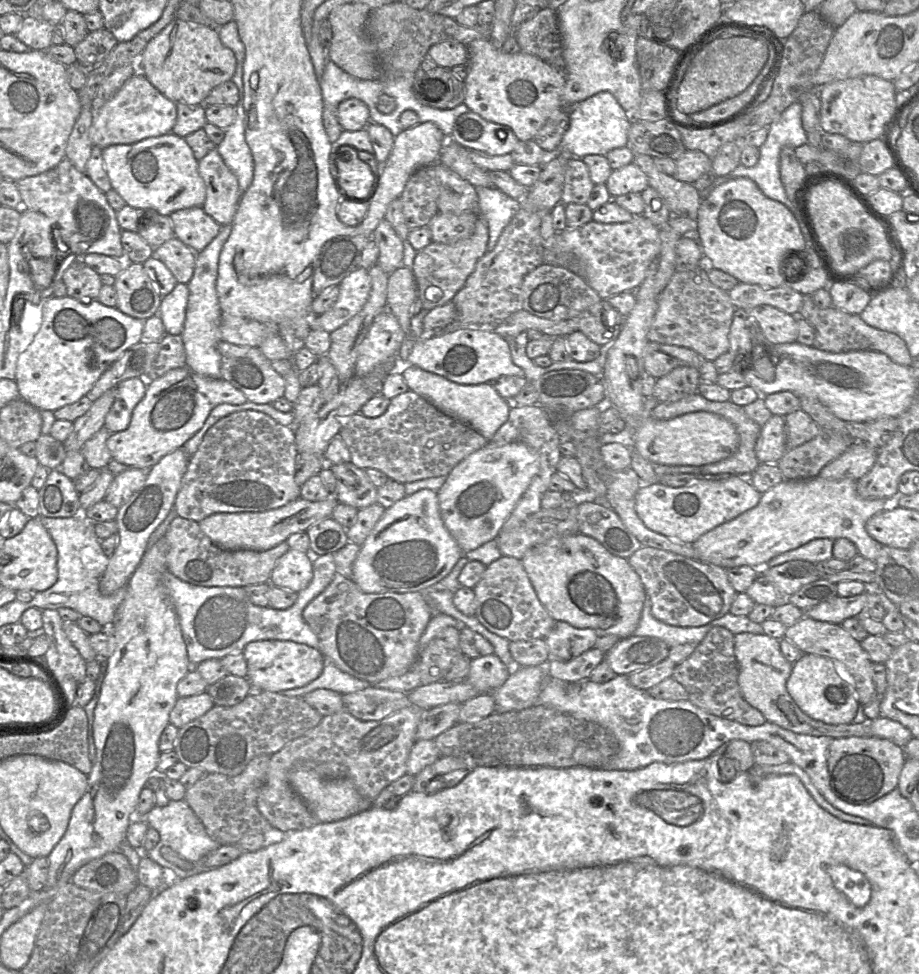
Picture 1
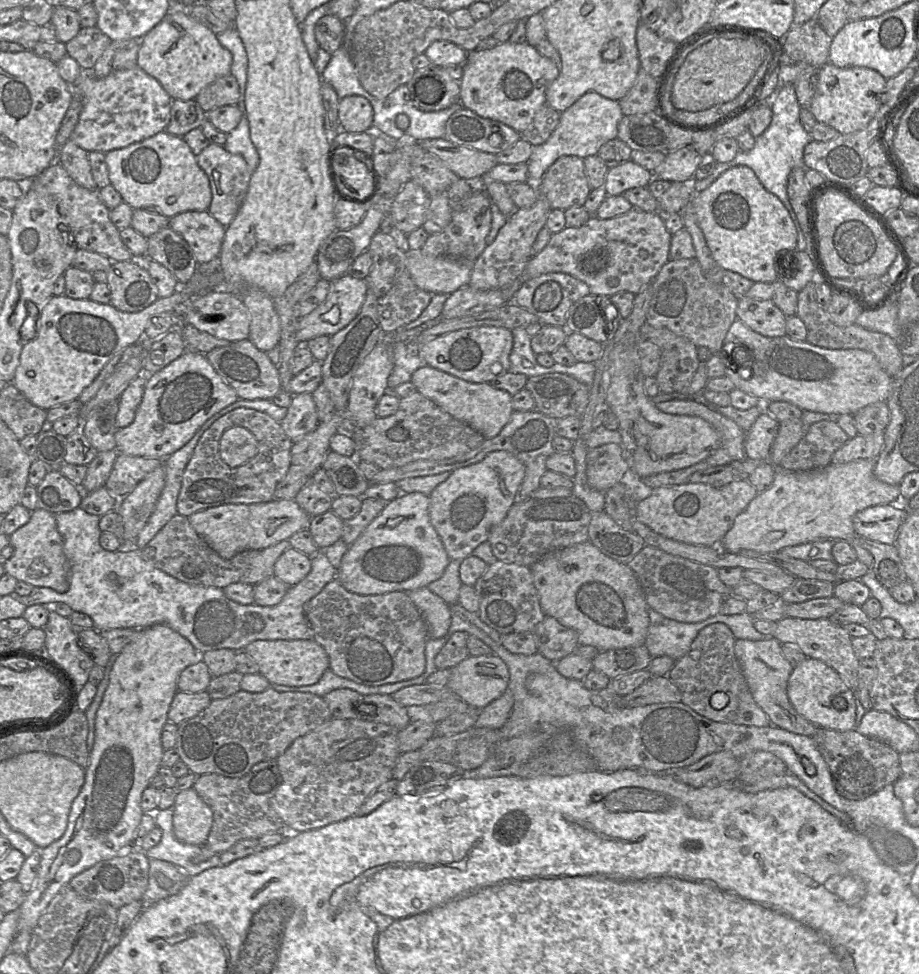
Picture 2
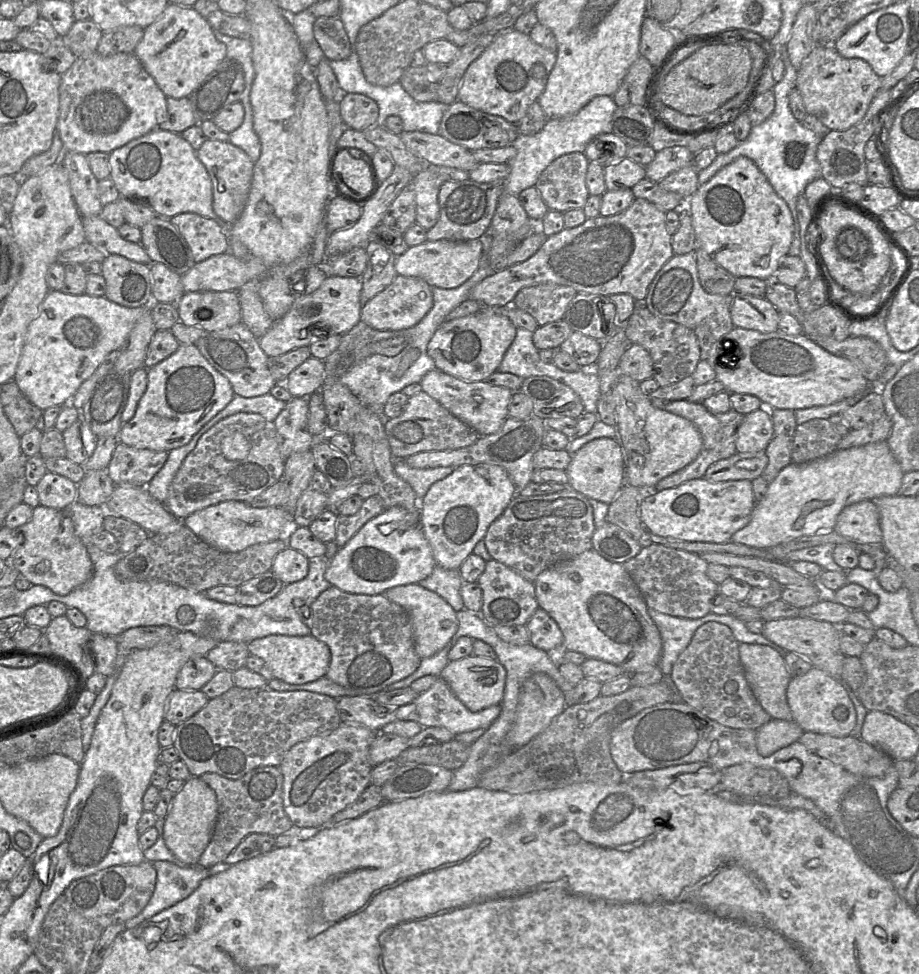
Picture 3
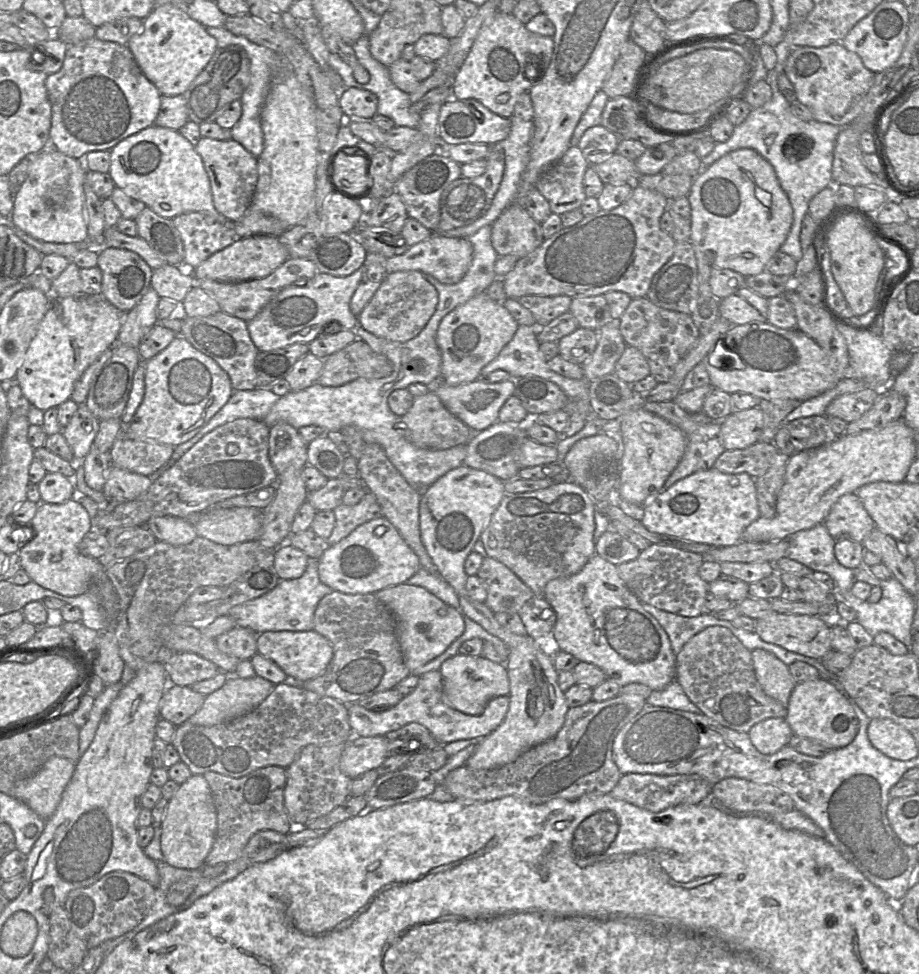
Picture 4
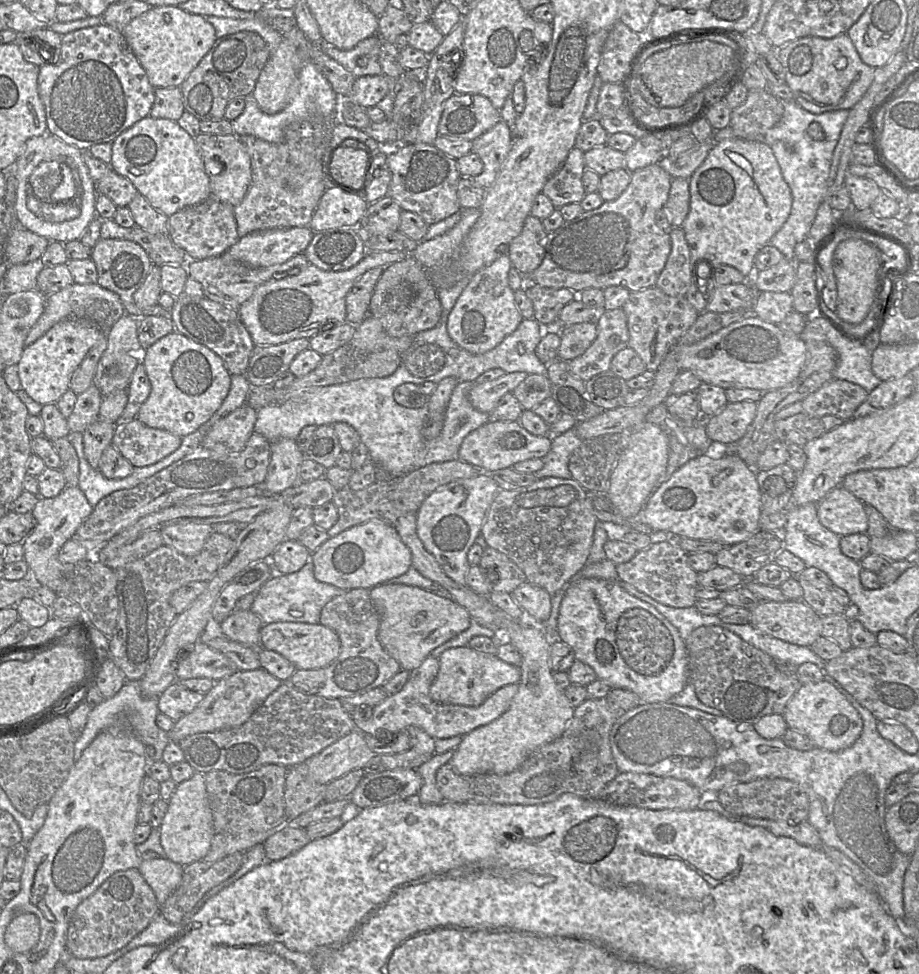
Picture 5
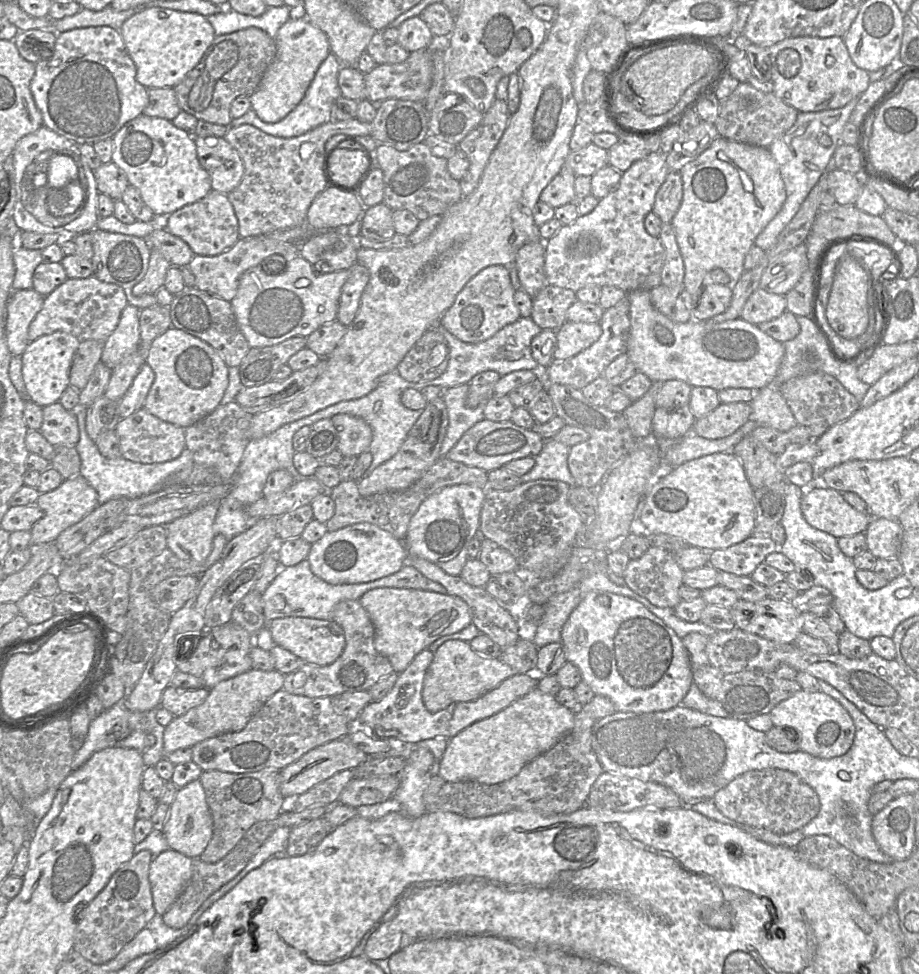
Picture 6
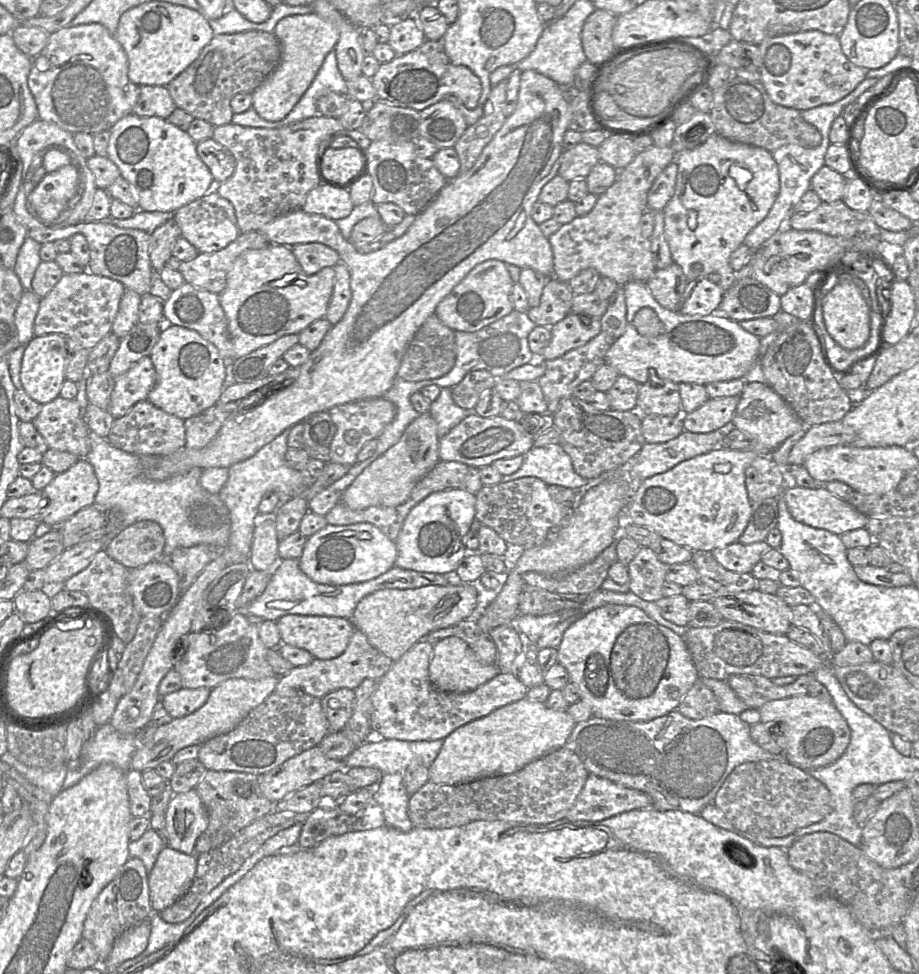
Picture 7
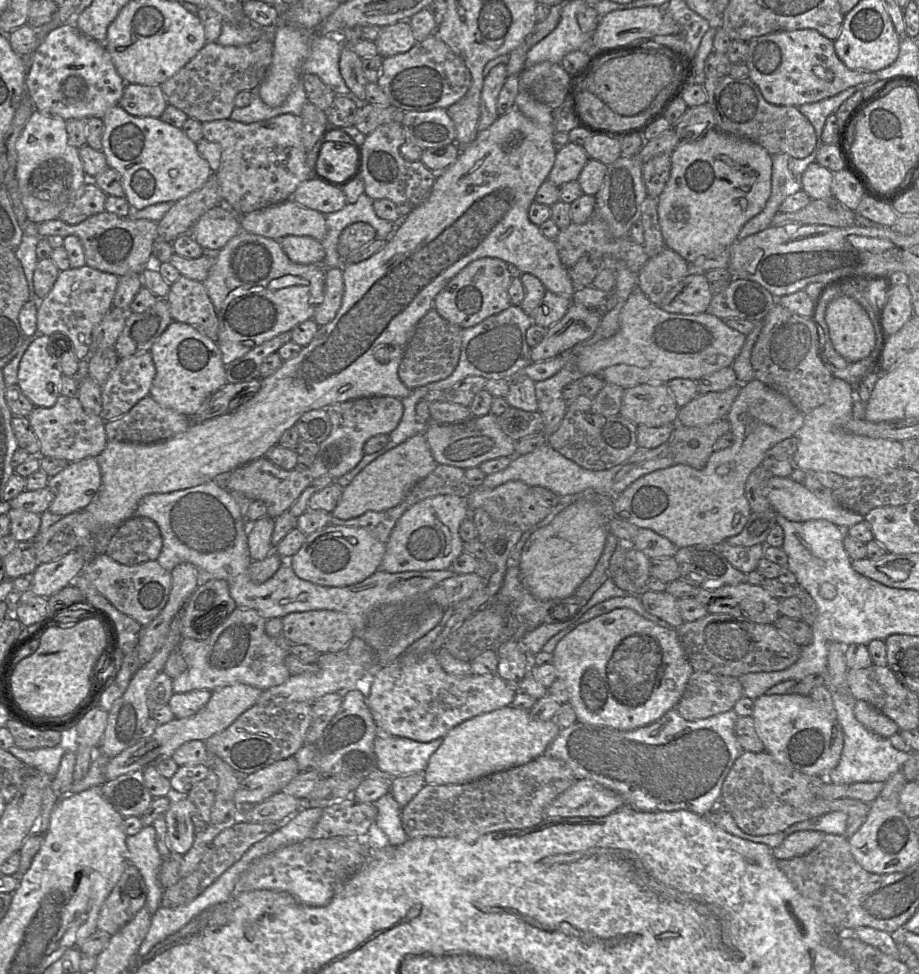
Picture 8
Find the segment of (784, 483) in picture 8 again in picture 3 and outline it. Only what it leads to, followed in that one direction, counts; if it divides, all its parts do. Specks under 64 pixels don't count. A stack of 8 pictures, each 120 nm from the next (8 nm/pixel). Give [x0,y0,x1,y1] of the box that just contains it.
[833,500,882,544]

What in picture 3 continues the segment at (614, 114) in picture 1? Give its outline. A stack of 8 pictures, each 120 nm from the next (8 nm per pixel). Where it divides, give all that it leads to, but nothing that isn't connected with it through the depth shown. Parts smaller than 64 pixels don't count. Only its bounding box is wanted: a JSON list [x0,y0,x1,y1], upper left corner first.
[503,95,617,196]

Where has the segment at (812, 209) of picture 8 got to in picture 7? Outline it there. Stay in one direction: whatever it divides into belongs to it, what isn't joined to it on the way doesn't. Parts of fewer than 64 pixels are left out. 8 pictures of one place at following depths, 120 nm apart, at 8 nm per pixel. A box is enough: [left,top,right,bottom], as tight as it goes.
[784,201,881,238]

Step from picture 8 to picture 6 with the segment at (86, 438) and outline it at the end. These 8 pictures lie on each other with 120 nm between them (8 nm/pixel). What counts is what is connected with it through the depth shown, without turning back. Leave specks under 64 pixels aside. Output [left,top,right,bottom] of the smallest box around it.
[39,401,79,447]

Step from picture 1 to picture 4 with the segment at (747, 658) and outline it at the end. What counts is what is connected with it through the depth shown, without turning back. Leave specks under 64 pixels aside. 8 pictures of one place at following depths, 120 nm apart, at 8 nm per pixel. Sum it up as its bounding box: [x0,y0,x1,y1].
[751,648,796,708]

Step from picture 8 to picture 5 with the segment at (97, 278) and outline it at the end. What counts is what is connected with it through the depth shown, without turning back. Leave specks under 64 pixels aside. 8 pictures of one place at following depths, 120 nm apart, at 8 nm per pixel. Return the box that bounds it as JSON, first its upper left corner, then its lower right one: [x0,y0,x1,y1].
[25,282,125,347]

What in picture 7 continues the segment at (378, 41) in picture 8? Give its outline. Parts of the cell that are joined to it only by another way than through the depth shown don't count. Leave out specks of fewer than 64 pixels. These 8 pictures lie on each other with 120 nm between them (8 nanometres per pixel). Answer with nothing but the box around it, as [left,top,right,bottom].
[387,17,426,54]

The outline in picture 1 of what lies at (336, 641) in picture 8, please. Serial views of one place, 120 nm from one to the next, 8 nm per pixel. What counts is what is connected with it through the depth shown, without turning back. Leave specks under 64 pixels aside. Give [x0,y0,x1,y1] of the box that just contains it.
[243,640,324,693]

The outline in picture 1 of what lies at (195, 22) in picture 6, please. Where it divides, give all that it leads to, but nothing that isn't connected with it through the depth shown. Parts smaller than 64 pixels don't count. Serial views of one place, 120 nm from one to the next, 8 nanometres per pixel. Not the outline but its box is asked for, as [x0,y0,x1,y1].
[137,19,236,105]

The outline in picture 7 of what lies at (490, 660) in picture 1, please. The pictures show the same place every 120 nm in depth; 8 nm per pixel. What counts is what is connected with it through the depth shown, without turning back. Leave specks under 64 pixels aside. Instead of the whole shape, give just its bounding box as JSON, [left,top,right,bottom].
[429,636,500,693]

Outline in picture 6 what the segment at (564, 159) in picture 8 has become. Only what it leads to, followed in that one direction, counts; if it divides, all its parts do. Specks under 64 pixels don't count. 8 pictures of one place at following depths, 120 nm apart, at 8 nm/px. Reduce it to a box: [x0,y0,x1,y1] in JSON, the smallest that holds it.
[565,143,608,177]

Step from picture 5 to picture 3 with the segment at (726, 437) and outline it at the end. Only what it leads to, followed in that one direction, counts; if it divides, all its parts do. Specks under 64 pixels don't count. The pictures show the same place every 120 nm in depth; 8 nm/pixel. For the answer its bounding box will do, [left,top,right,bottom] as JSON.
[735,402,773,453]

